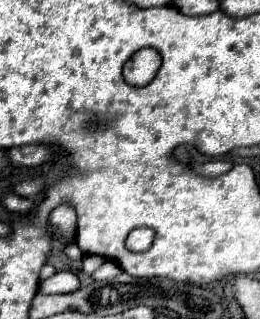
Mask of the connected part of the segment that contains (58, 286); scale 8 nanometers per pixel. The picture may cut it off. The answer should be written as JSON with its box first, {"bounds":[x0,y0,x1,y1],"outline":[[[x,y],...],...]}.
{"bounds":[40,271,80,293],"outline":[[[60,271],[60,273],[54,273],[52,277],[48,277],[46,281],[40,283],[40,291],[42,293],[70,293],[70,291],[76,291],[80,287],[80,281],[74,273],[70,271]]]}

